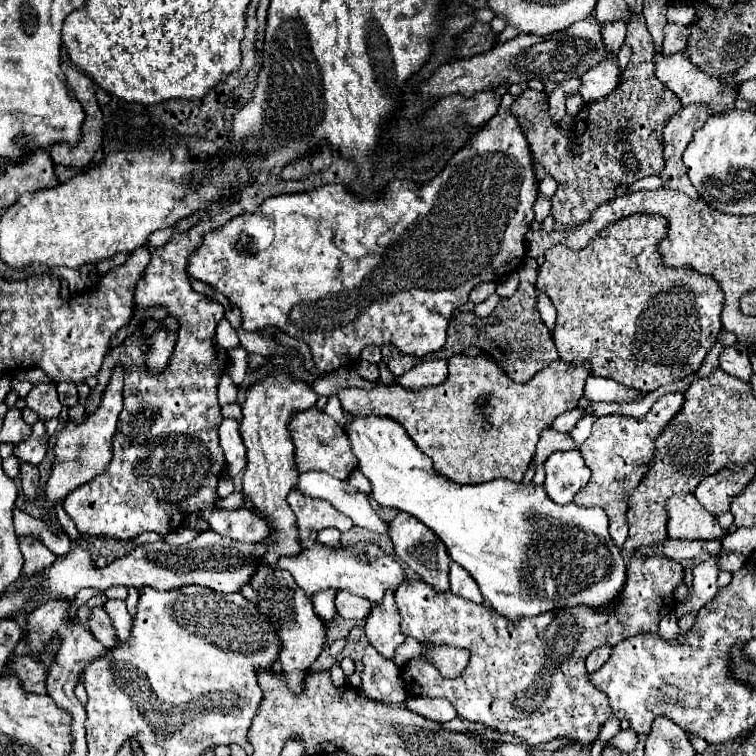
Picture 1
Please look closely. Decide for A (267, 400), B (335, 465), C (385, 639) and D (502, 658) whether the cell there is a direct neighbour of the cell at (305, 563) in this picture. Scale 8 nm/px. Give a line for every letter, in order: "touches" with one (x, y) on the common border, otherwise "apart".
A: touches (287, 554)
B: apart
C: touches (384, 595)
D: touches (400, 585)

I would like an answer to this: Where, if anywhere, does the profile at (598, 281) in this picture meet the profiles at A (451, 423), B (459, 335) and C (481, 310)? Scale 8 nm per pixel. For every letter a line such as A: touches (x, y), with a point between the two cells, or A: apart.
A: touches (577, 364)
B: touches (555, 345)
C: apart

